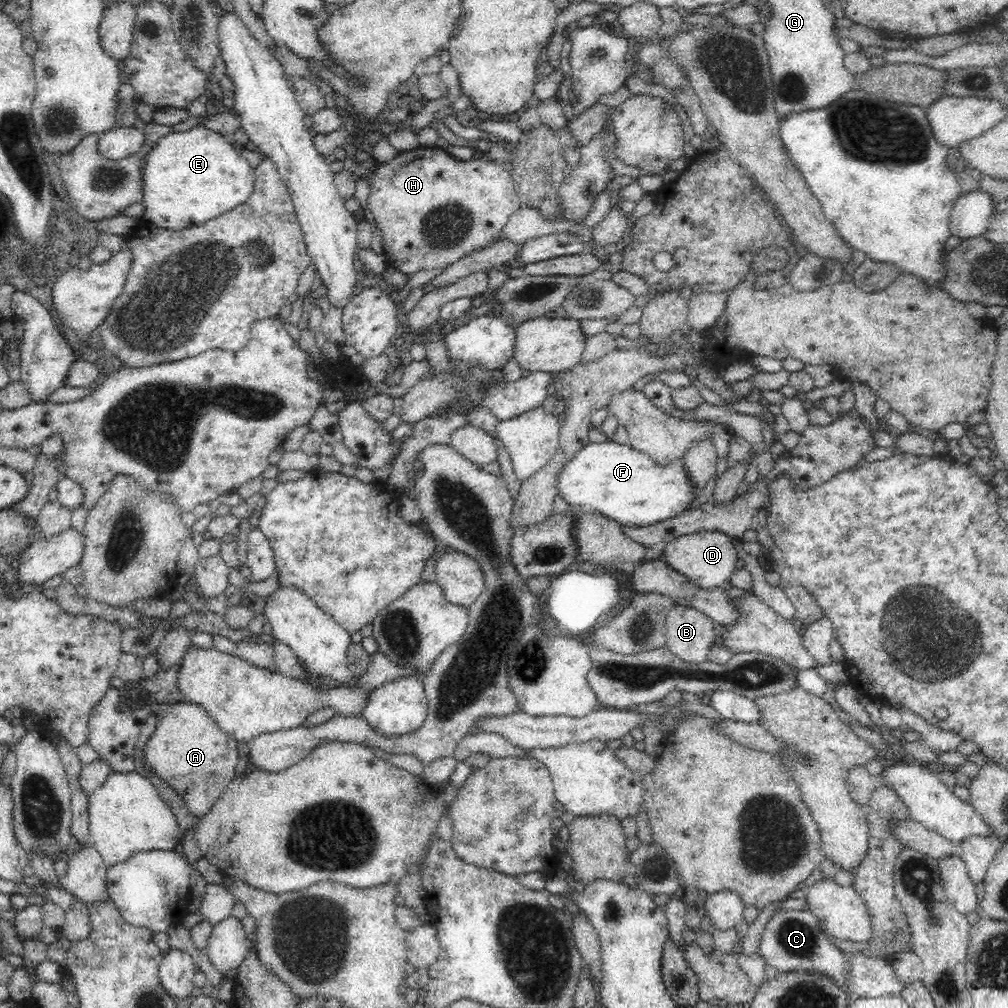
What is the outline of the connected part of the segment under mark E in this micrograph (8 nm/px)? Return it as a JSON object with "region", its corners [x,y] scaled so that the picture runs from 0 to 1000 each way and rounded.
{"region":[[[194,125],[186,130],[174,131],[160,136],[143,159],[141,168],[141,198],[143,212],[140,218],[153,221],[162,227],[179,228],[198,224],[240,202],[252,187],[252,168],[241,157],[231,141],[212,129]]]}

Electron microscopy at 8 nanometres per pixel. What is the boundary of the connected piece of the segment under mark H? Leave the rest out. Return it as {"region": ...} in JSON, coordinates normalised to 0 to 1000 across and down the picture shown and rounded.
{"region":[[[417,145],[416,147],[409,148],[407,150],[399,150],[390,159],[383,162],[376,162],[374,165],[367,169],[363,173],[363,180],[367,184],[367,192],[365,194],[364,212],[369,212],[371,220],[373,220],[373,226],[377,228],[377,232],[380,236],[380,250],[384,258],[386,265],[400,270],[403,274],[408,275],[417,268],[429,268],[429,266],[442,266],[454,260],[457,256],[472,252],[476,248],[480,248],[490,240],[494,240],[496,237],[496,230],[500,228],[504,216],[516,206],[518,203],[516,195],[512,186],[510,185],[509,176],[507,172],[494,164],[485,162],[481,157],[475,159],[467,158],[464,161],[458,159],[452,159],[449,155],[445,154],[442,149],[438,148],[435,145]]]}

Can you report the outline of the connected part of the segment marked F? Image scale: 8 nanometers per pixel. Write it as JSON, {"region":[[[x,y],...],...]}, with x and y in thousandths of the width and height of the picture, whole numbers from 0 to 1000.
{"region":[[[608,438],[580,440],[555,468],[554,492],[563,501],[595,509],[617,521],[639,523],[671,513],[685,505],[690,483],[681,470],[676,456],[653,462],[638,448],[622,439]]]}

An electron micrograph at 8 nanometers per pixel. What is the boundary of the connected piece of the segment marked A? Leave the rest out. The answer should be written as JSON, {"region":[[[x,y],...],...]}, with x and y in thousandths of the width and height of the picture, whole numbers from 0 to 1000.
{"region":[[[172,696],[167,708],[156,716],[142,746],[146,760],[180,789],[185,802],[201,811],[232,776],[236,758],[236,735],[224,728],[197,698]]]}

